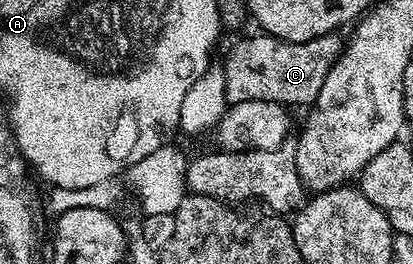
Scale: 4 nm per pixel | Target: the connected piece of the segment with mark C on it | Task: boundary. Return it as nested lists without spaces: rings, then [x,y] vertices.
[[[258,32],[255,38],[242,38],[226,54],[224,72],[227,103],[264,100],[280,102],[287,108],[309,107],[316,100],[324,76],[342,53],[344,38],[341,33],[325,34],[307,42],[285,42],[268,33]]]

